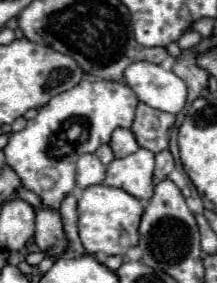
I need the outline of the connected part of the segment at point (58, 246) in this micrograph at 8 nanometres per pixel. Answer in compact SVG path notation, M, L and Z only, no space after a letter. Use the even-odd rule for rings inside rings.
M20 188L18 190L18 196L22 200L26 200L26 202L30 202L36 208L36 234L34 234L36 246L48 258L58 260L70 248L70 240L66 236L66 230L64 230L64 222L62 222L60 212L44 206L40 202L40 196L38 194L32 194L26 188Z

